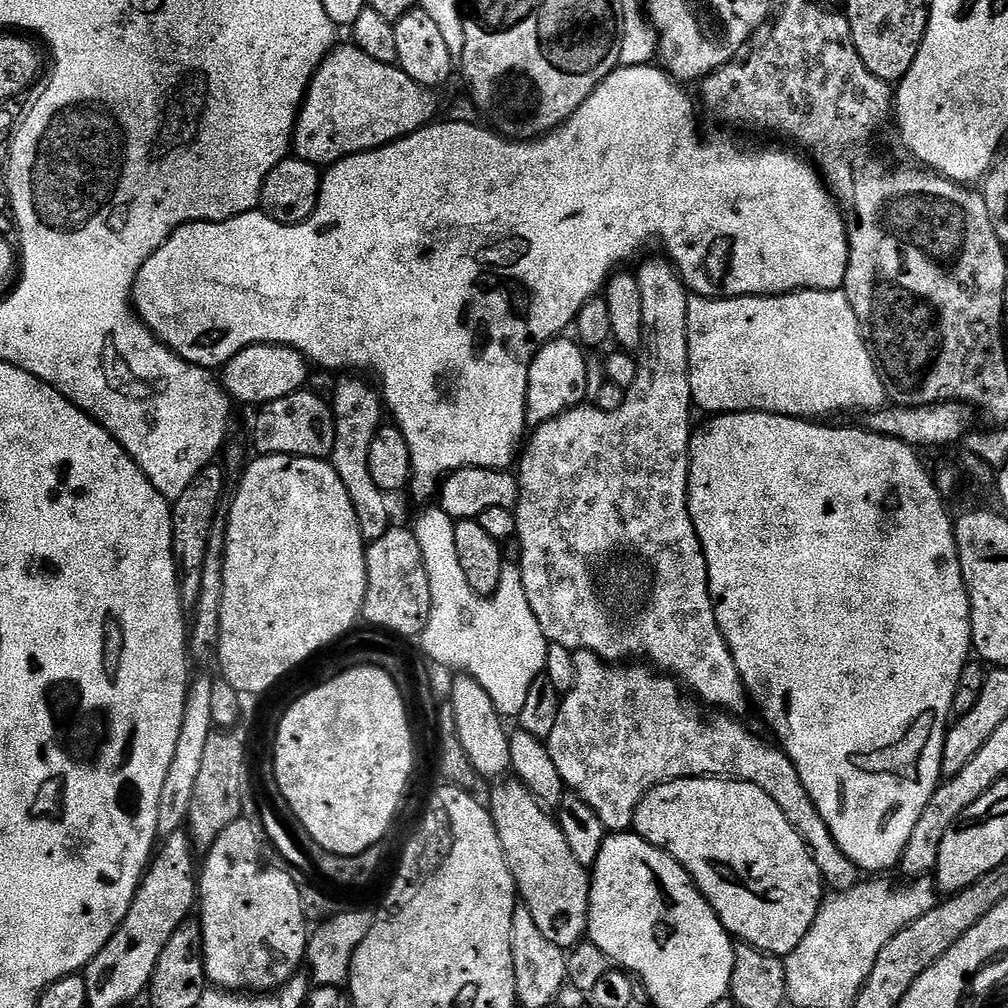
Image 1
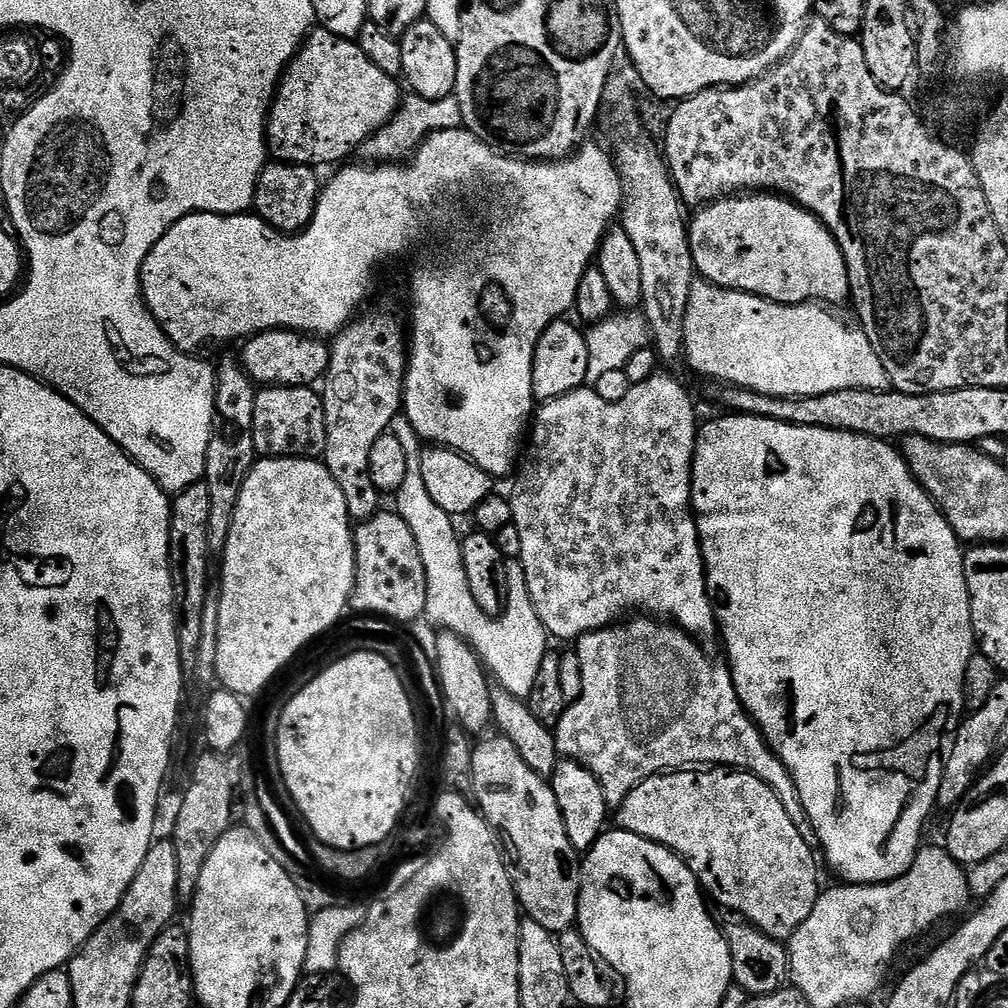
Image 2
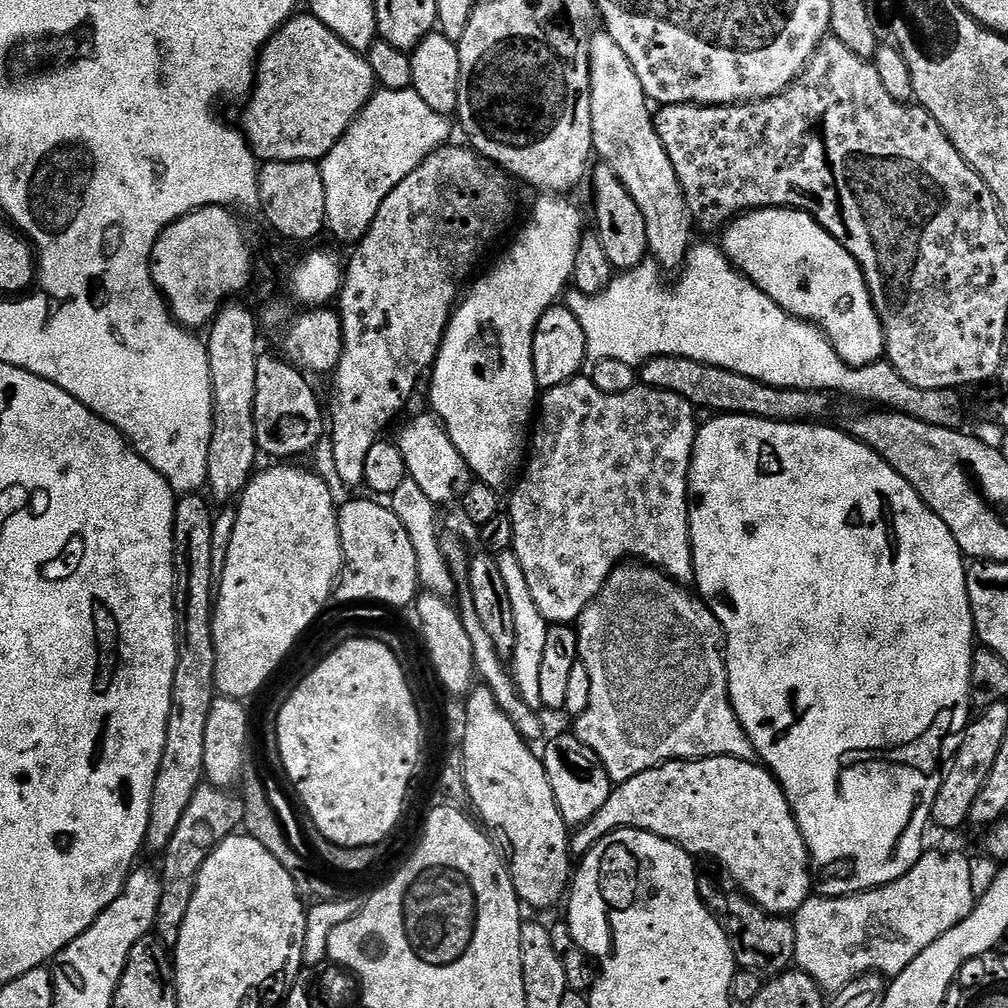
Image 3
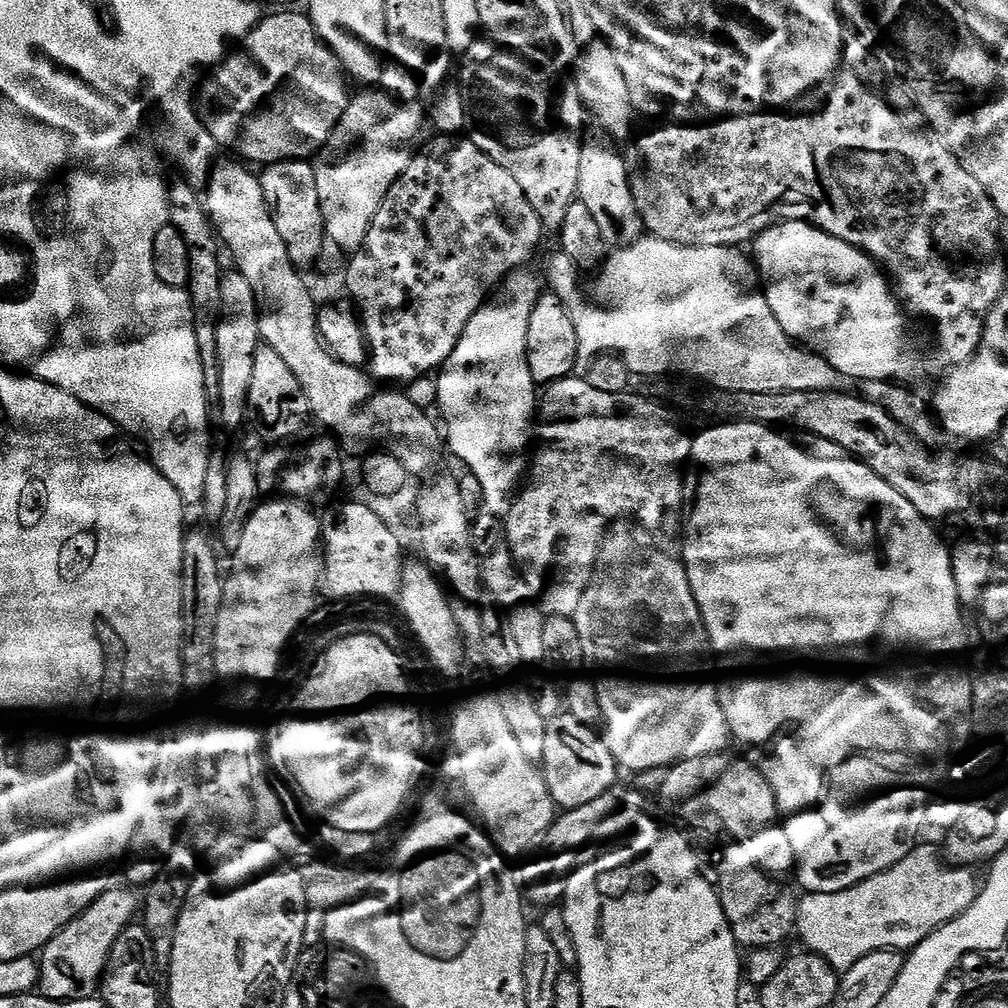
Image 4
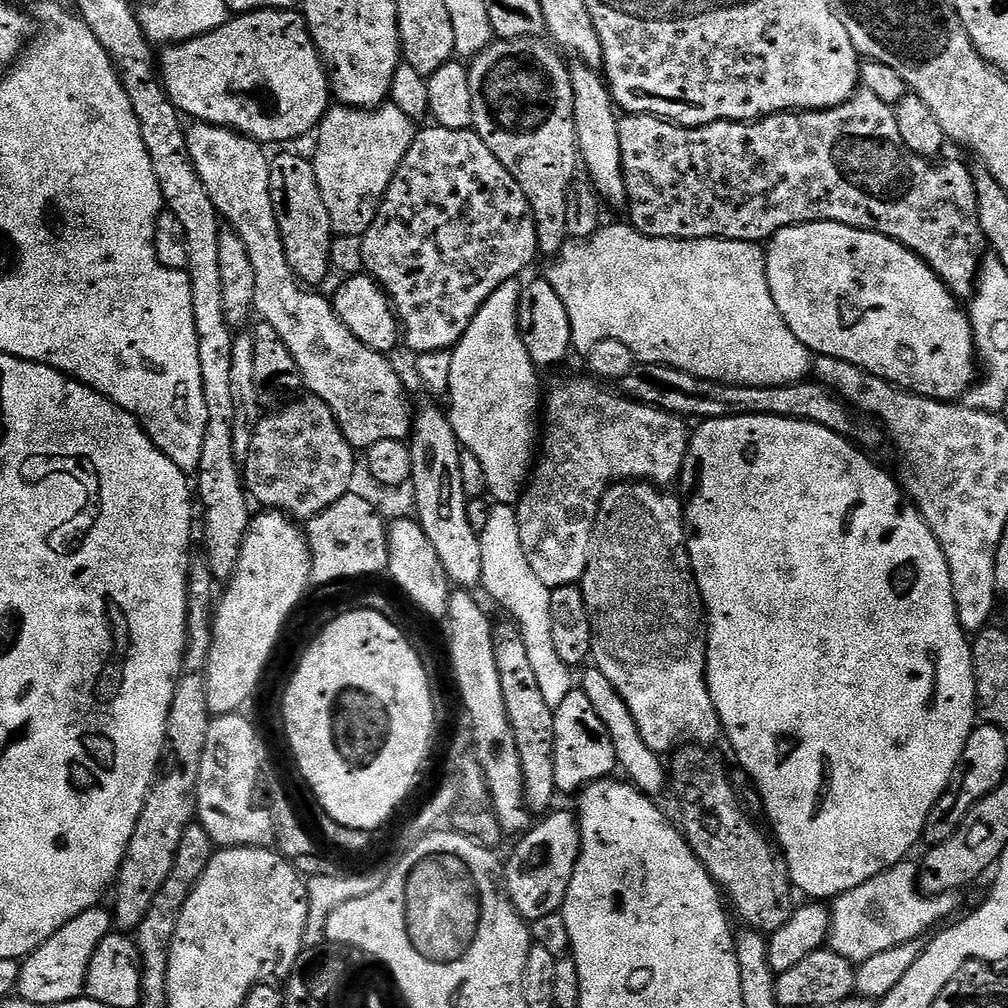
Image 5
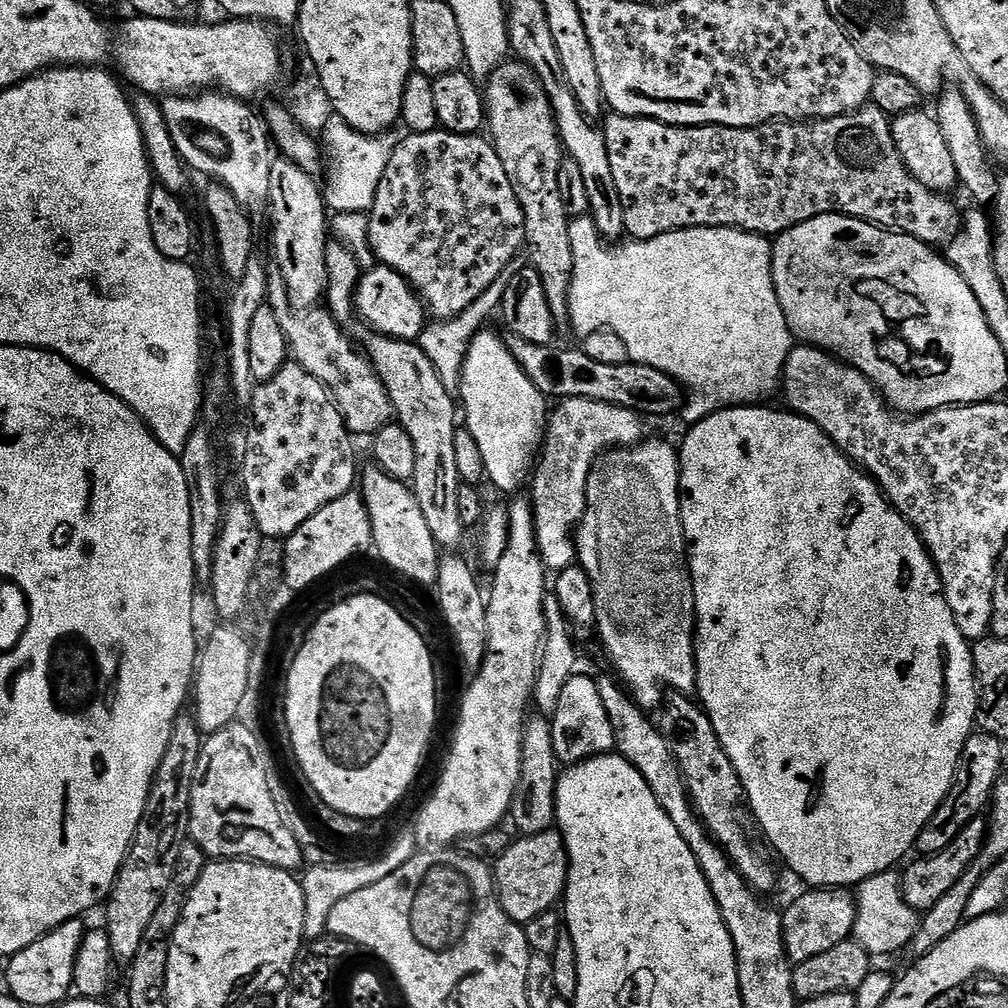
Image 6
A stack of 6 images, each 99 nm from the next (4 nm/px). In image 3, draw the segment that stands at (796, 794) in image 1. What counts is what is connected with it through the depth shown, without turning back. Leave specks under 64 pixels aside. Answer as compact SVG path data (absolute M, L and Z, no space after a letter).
M613 572L611 578L604 583L604 588L595 599L588 604L586 610L580 615L576 637L578 638L578 650L580 651L579 663L586 666L590 673L590 698L588 704L579 713L576 720L574 734L602 762L606 774L612 780L613 785L625 784L634 774L642 774L646 770L658 767L659 764L667 764L670 760L705 760L711 756L729 756L739 760L757 759L754 746L742 730L738 722L736 712L732 708L732 699L728 693L728 665L724 658L724 631L718 622L716 615L708 609L703 599L691 596L683 583L670 579L664 572L656 576L620 576Z

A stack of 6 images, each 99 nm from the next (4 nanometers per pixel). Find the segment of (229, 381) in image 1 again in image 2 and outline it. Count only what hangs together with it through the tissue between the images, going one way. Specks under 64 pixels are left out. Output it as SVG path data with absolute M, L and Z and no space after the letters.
M283 328L257 332L244 346L244 371L257 386L307 388L315 385L328 371L329 345L323 339L313 338L303 332L290 332Z

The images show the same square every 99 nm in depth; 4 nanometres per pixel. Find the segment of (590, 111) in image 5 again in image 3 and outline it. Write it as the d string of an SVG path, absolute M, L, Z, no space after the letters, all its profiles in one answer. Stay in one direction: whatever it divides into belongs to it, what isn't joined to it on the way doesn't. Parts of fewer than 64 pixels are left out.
M603 162L597 165L597 168L595 165L590 172L592 200L596 203L594 231L596 237L602 242L602 250L606 250L606 258L610 258L613 269L621 273L631 272L632 269L641 267L649 255L646 222L642 219L642 212L638 210L638 202L630 198L630 190L622 186L614 170L610 170L610 166Z

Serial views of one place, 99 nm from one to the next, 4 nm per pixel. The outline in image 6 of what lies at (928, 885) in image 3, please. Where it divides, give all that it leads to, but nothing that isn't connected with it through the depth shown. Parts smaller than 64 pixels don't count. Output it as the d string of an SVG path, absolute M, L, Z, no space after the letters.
M895 871L879 872L859 885L856 897L854 939L873 957L888 956L913 941L918 931L918 913L900 893L900 876Z

